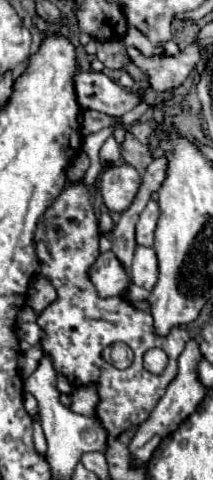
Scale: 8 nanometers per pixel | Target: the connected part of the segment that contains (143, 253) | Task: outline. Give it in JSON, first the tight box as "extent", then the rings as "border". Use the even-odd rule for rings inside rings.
{"extent":[131,246,157,290],"border":[[[137,246],[131,266],[131,280],[137,286],[143,286],[145,290],[153,290],[157,284],[157,256],[155,250]]]}

